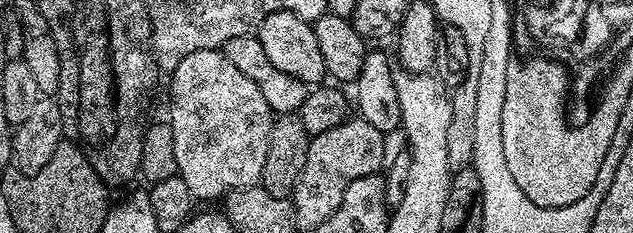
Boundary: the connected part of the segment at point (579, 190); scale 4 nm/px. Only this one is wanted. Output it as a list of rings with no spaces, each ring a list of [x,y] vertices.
[[[516,71],[516,83],[506,81],[506,102],[502,105],[502,149],[506,153],[506,166],[510,169],[510,177],[514,177],[514,185],[518,185],[518,189],[522,189],[522,193],[526,193],[526,197],[530,197],[530,201],[534,201],[534,205],[539,207],[565,207],[574,205],[574,201],[582,201],[582,197],[590,193],[594,181],[598,181],[598,169],[602,169],[606,149],[610,149],[610,141],[614,141],[614,129],[606,127],[606,123],[602,123],[598,115],[590,117],[589,103],[592,100],[593,86],[584,87],[588,88],[576,91],[576,85],[569,79],[565,87],[560,87],[560,79],[552,79],[552,71],[536,71],[536,79],[532,79],[532,71]]]

